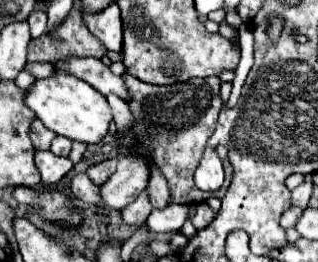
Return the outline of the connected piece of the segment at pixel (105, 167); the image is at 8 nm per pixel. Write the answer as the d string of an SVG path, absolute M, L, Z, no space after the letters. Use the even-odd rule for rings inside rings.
M106 159L102 163L96 163L96 165L88 167L86 173L96 185L102 185L116 171L116 163L118 163L118 159Z

